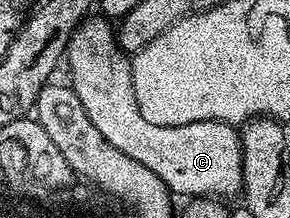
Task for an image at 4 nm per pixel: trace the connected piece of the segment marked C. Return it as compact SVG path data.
M103 16L93 17L86 17L72 32L65 60L71 72L69 84L99 133L141 166L149 166L176 197L238 197L243 190L239 132L220 120L189 122L184 128L162 128L145 122L133 90L131 60L119 47L112 23Z

